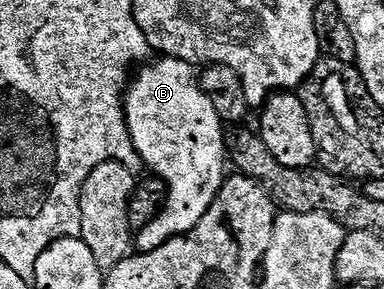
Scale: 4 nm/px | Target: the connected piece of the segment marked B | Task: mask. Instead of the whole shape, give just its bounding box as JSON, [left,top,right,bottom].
[124,59,228,253]

